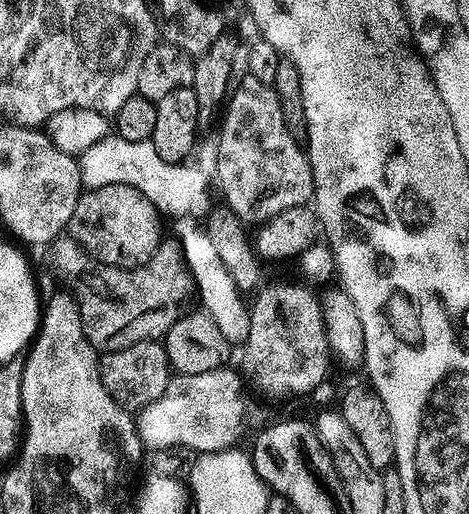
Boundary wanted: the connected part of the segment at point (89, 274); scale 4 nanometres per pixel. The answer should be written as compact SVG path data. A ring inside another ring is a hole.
M65 232L49 243L47 253L54 272L61 277L61 282L65 285L62 287L72 295L77 304L87 340L98 352L103 352L103 340L107 340L111 334L115 334L119 328L123 328L123 324L131 322L143 310L151 310L155 306L169 306L171 316L183 314L187 308L179 306L182 304L183 296L192 299L195 294L195 286L185 286L185 290L177 286L177 290L173 290L173 282L165 282L169 274L177 274L177 282L181 282L181 278L185 278L185 273L189 271L182 244L177 240L163 240L157 245L157 250L151 256L152 262L161 262L161 270L157 270L157 274L153 274L153 270L149 270L147 264L142 265L145 270L140 266L133 270L124 270L118 266L103 264L91 257ZM173 298L177 298L177 302L173 302Z

